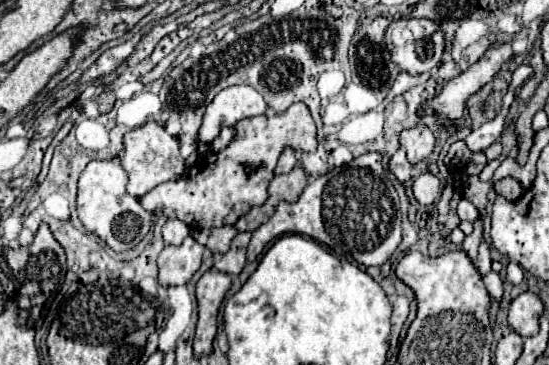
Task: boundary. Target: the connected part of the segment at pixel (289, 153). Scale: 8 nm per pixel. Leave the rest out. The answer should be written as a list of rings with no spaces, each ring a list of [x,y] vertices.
[[[289,146],[281,152],[281,158],[279,158],[279,164],[277,164],[277,170],[275,172],[289,172],[293,170],[297,164],[297,154],[295,150],[291,150]]]

